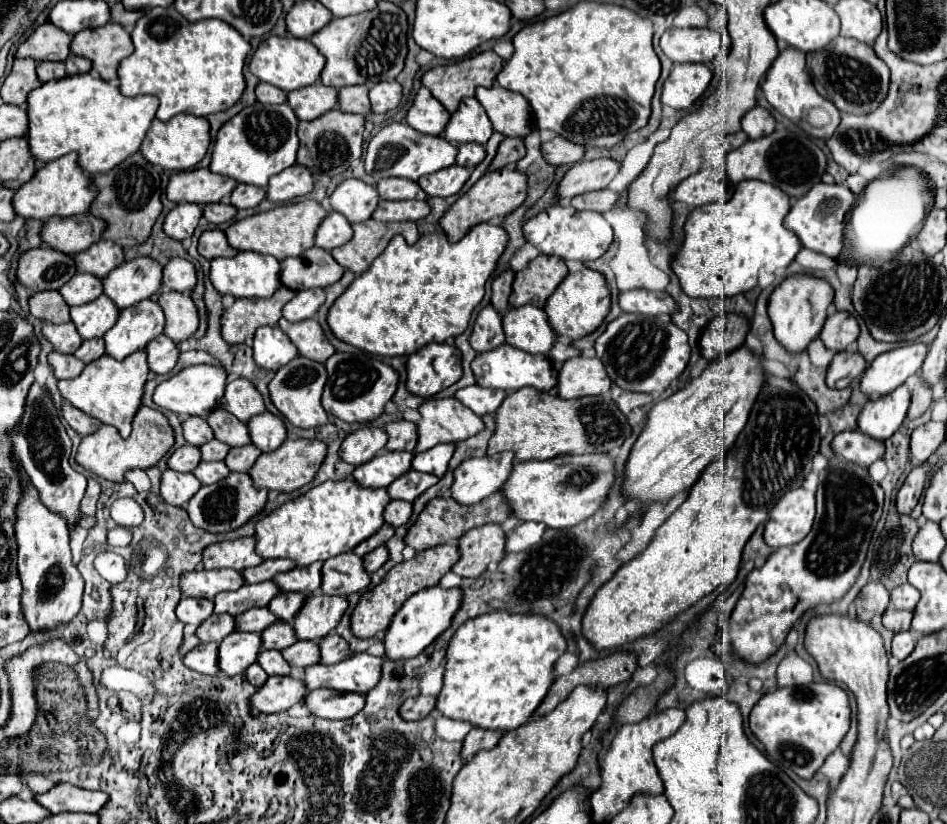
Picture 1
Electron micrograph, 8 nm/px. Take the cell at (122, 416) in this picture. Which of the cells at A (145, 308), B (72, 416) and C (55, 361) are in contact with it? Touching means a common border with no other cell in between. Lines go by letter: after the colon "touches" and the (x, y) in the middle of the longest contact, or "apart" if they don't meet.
A: touches (124, 357)
B: touches (84, 411)
C: touches (72, 377)

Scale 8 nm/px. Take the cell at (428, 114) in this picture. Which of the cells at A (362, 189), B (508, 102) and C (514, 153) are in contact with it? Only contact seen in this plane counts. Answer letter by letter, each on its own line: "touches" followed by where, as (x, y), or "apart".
A: apart
B: apart
C: apart

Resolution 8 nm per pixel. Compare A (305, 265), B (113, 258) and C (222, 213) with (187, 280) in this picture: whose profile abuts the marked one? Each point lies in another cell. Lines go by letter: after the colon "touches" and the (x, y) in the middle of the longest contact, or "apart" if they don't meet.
A: apart
B: apart
C: apart

